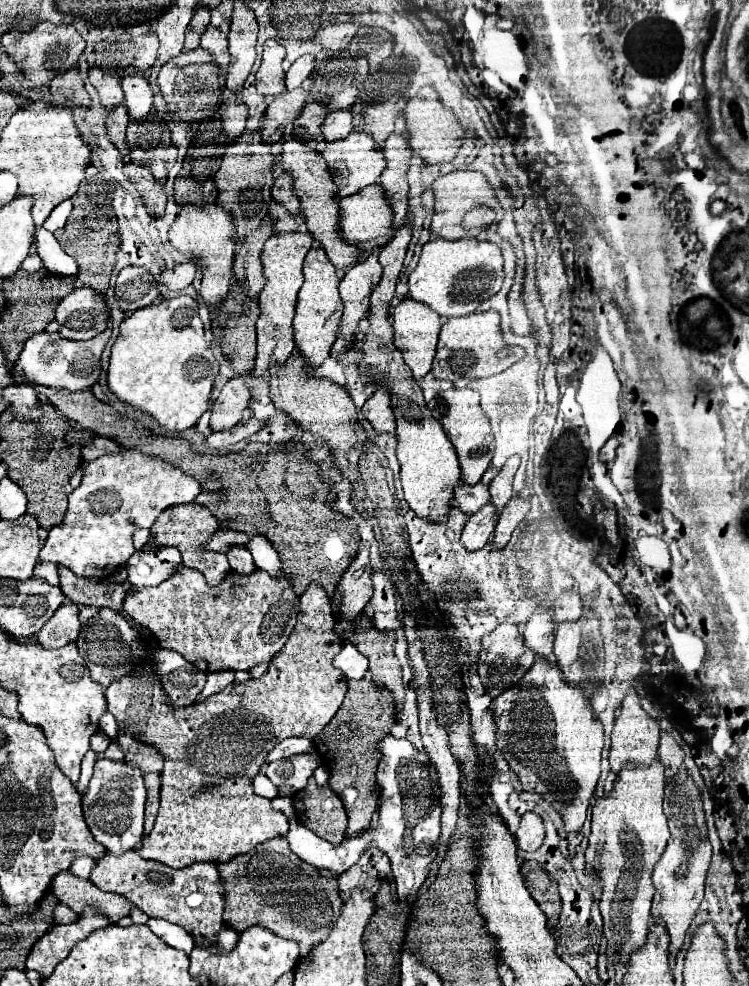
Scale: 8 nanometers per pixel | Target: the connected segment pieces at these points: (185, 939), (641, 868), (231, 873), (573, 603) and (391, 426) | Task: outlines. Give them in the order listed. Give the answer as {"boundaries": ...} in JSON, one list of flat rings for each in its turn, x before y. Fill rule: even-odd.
{"boundaries":[[[149,919,149,921,147,921,147,927,149,927,159,939,163,939,167,945,171,945,171,947,175,947,175,949,181,949,181,951,185,951,187,955,191,953,191,949,193,949,193,939,191,939,191,935,187,935,187,931,183,931,183,927,173,925,173,923,165,921,165,919]],[[659,761,647,767,623,767,621,775,615,779,613,791,609,793,609,797,599,797,593,807,589,847,585,851,585,875,597,875,599,885,601,885,599,911,603,917,603,935,607,937,605,955,611,969,615,967,617,961,627,965,631,953,643,947,643,939,647,939,649,917,651,917,649,909,651,909,651,899,655,893,655,887,651,883,651,873,669,841,667,819,663,813,663,789,665,789,663,765]],[[275,837,259,847,243,853,227,863,217,865,227,891,227,907,223,911,225,925,243,931,251,925,271,929,283,939,297,941,301,955,307,957,331,933,341,915,341,895,337,879,323,877,315,867,303,863,291,849,285,837]],[[573,591,563,593,553,603,553,623,555,623,555,627,559,627,561,623,577,621,581,617,581,613,583,613,583,603,581,603,579,595,573,593]],[[377,389,373,397,367,399,363,405,361,413,365,413,365,419,371,423,373,431,383,435,383,433,393,433,395,431,395,415,389,407,389,393,387,389]]]}

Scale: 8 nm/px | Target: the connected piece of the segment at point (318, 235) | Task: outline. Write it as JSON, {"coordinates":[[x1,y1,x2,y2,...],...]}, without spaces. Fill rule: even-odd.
{"coordinates":[[283,135,283,153,281,153,281,161,279,167,291,175,293,179,293,189,295,195,301,201,301,209,305,215,305,223,307,223,307,231,313,235,315,241,321,243,321,247,325,249,327,257,331,259,331,263,339,269,347,269,349,265,357,263,361,259,361,251,355,245,345,243,343,239,337,239,337,201,335,201,335,183,331,181,331,175,327,171,327,163,325,159,313,151,311,147,307,147,305,143,293,139,291,135]]}

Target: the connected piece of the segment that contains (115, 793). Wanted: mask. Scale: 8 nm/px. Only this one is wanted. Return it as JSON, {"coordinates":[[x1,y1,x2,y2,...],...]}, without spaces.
{"coordinates":[[97,759,95,771,87,793,83,795,83,815,95,837,109,855,121,855,133,847,143,837,143,807,145,807,145,787,143,773,123,761]]}

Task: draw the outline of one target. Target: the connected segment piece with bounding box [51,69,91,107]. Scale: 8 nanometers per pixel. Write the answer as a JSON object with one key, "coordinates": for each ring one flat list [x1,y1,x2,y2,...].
{"coordinates":[[69,69,65,75,55,77,51,81,51,95,53,97,57,97,57,95,67,97,73,105,79,105,79,107,83,107,91,101,83,89,83,81,81,81,77,69]]}

